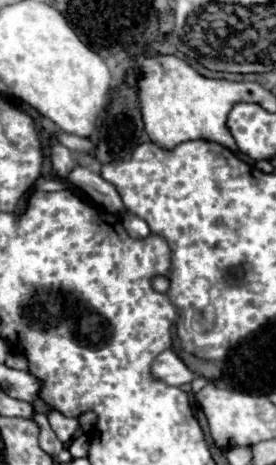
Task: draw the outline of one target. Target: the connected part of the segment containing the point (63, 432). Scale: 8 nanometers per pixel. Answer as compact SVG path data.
M54 410L48 414L48 420L50 420L52 430L60 438L60 442L64 442L64 444L68 444L74 438L74 434L78 432L78 418L68 418L62 412Z

